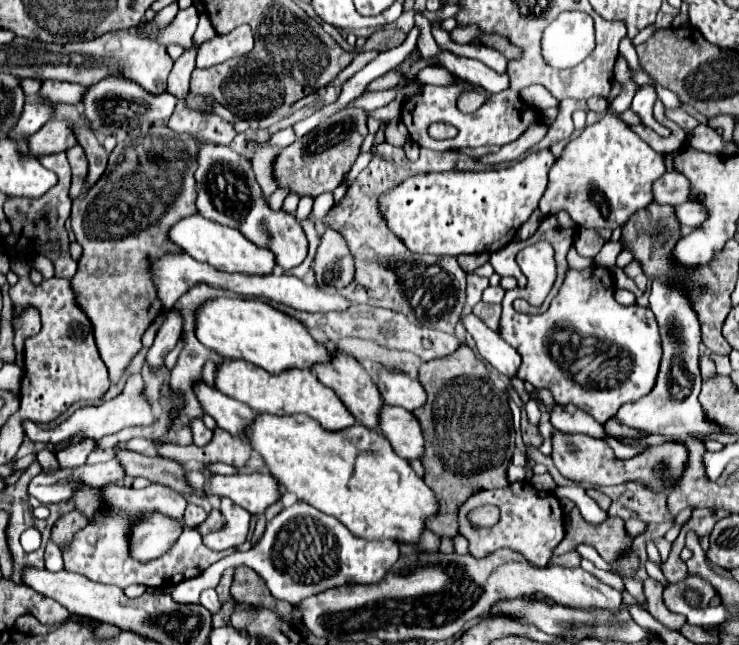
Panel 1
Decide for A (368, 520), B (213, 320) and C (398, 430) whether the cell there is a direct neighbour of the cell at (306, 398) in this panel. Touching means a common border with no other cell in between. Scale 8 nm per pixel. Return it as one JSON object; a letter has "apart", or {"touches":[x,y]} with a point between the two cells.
{"A":{"touches":[309,417]},"B":{"touches":[265,370]},"C":"apart"}

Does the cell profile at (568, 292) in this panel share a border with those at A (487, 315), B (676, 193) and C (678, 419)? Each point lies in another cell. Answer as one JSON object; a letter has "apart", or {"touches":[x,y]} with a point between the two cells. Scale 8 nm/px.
{"A":{"touches":[500,317]},"B":"apart","C":{"touches":[659,364]}}

